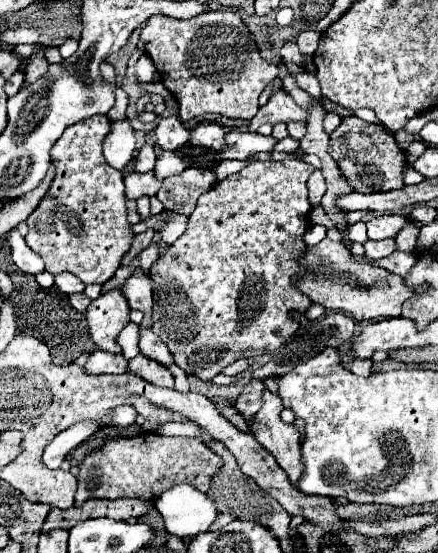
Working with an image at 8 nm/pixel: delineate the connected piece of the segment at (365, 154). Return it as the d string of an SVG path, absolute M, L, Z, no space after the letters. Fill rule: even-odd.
M356 116L342 118L340 126L330 134L328 154L336 160L342 176L356 192L388 192L402 188L402 170L406 166L406 154L398 148L394 136L384 132L380 124L368 124Z

